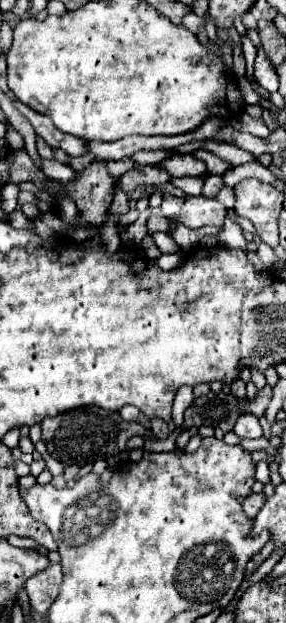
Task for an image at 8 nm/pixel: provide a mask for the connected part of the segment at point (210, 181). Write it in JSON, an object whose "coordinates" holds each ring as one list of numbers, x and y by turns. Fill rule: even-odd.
{"coordinates":[[209,176,205,180,205,186,203,186,203,194,205,196,217,196,217,192,225,186,223,182,223,176]]}

